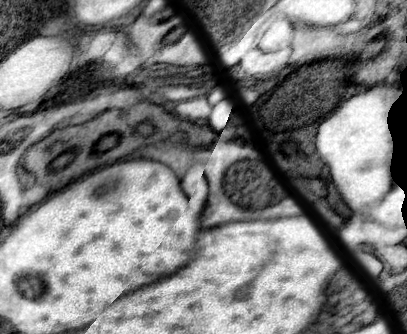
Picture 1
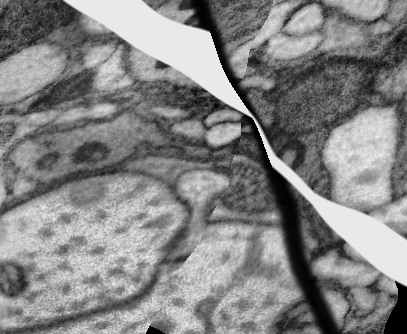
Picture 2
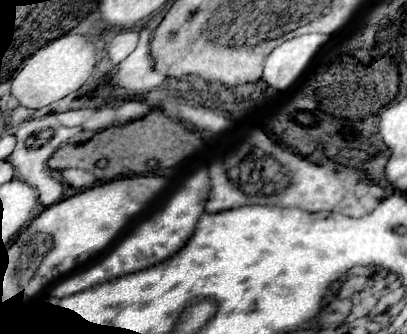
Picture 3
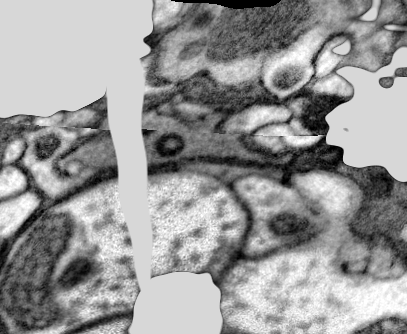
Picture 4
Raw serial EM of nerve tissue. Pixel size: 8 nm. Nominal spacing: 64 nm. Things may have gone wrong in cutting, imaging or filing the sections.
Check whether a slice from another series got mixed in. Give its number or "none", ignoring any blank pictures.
none

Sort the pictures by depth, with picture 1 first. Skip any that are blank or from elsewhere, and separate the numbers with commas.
1, 2, 3, 4

